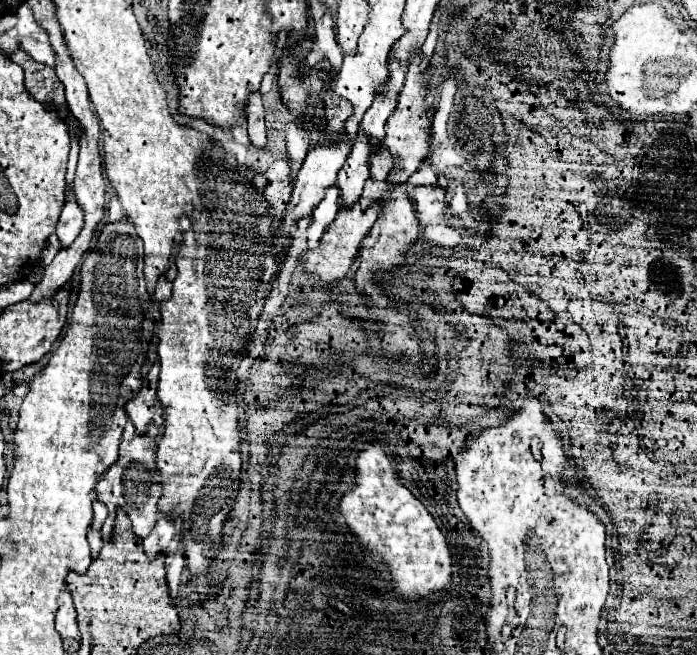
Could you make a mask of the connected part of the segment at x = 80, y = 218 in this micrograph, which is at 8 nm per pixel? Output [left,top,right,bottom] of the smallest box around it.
[56,187,84,249]

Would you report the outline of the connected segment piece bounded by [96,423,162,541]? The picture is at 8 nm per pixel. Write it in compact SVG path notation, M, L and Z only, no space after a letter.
M150 423L148 431L144 435L136 433L130 441L122 441L118 461L98 481L98 485L96 485L98 501L102 501L108 509L108 517L102 525L102 539L104 541L112 539L116 509L124 509L128 513L128 517L134 525L134 533L138 533L138 537L144 539L154 529L154 525L158 521L156 503L162 495L162 477L156 467L156 437L158 437L158 427L156 427L156 423Z

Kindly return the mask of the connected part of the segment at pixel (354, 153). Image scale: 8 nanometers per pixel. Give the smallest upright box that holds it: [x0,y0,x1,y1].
[334,141,368,209]

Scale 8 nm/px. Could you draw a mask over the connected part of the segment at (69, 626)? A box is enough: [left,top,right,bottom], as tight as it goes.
[56,589,78,639]

